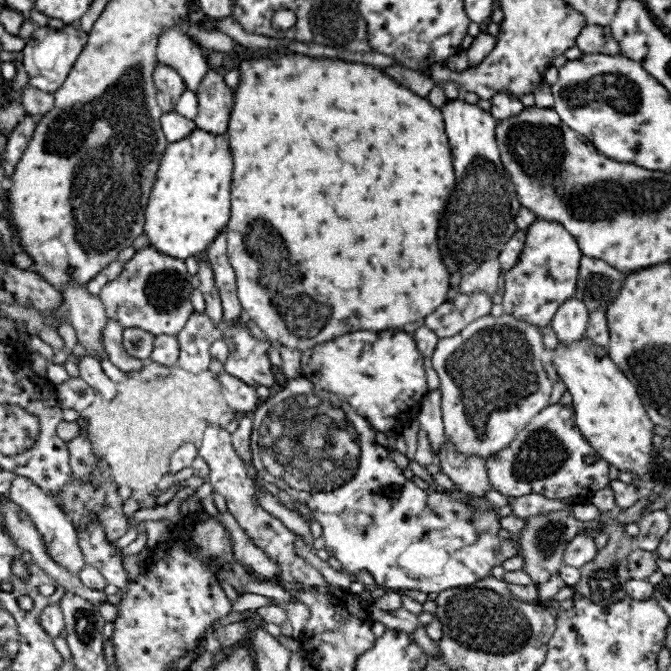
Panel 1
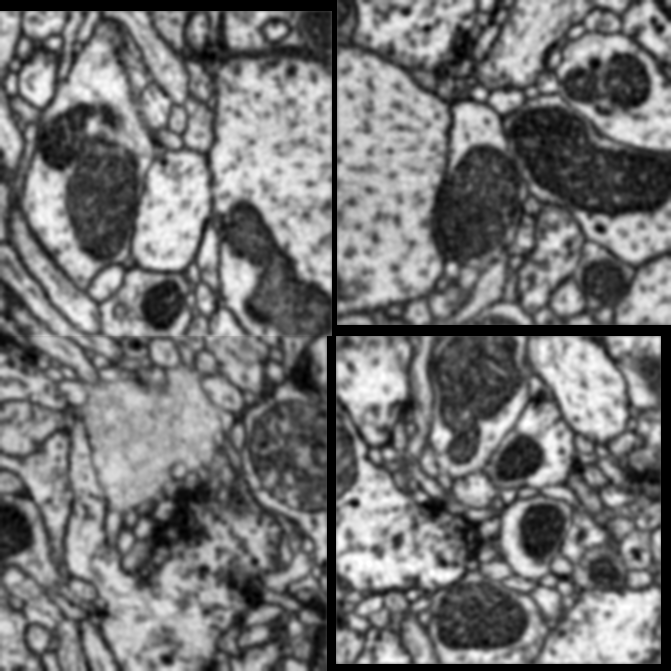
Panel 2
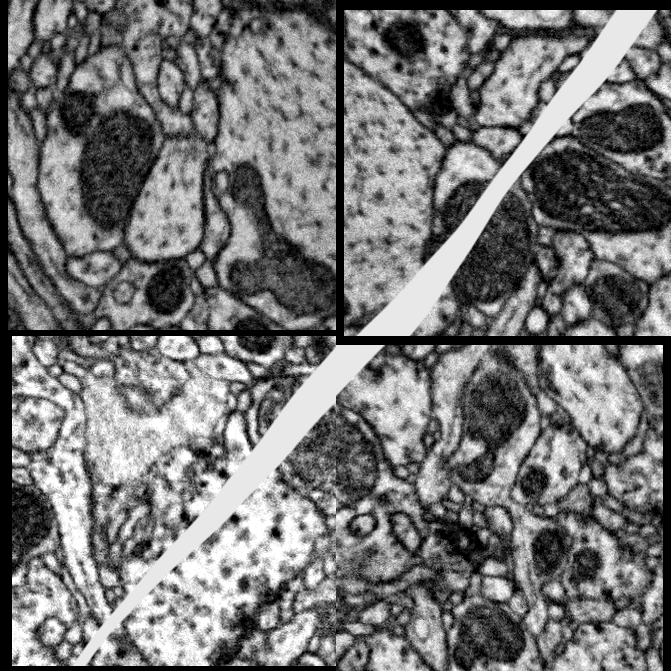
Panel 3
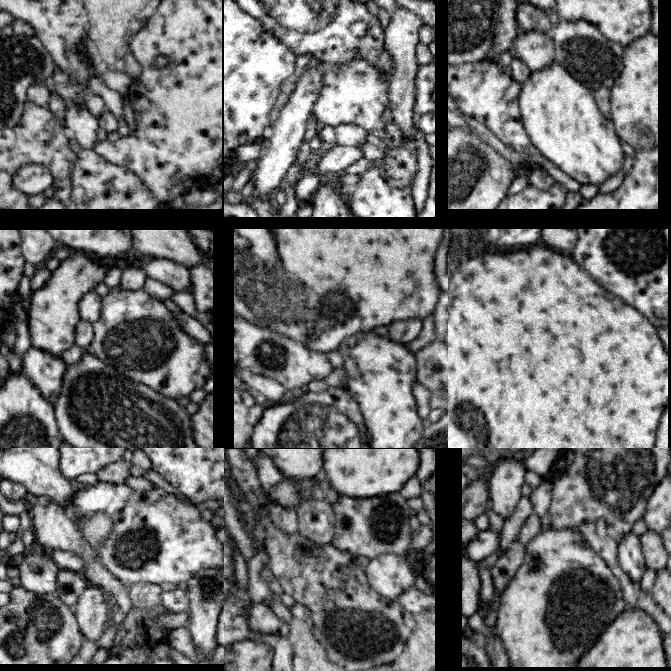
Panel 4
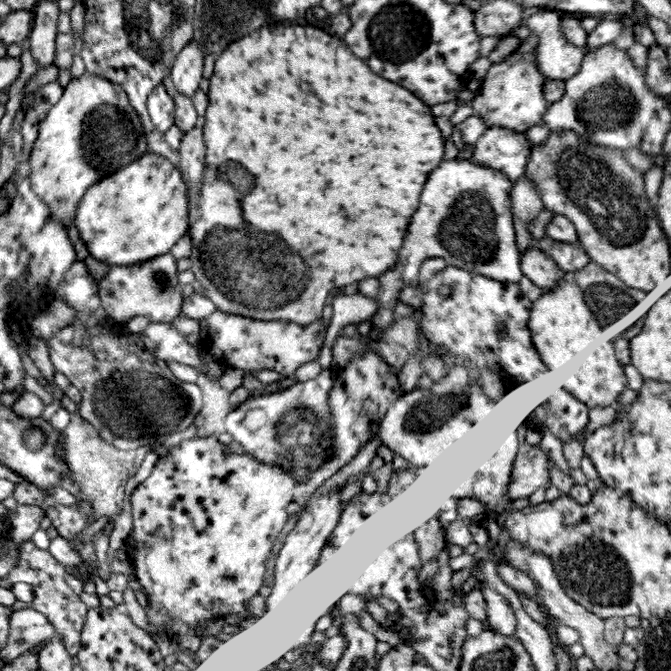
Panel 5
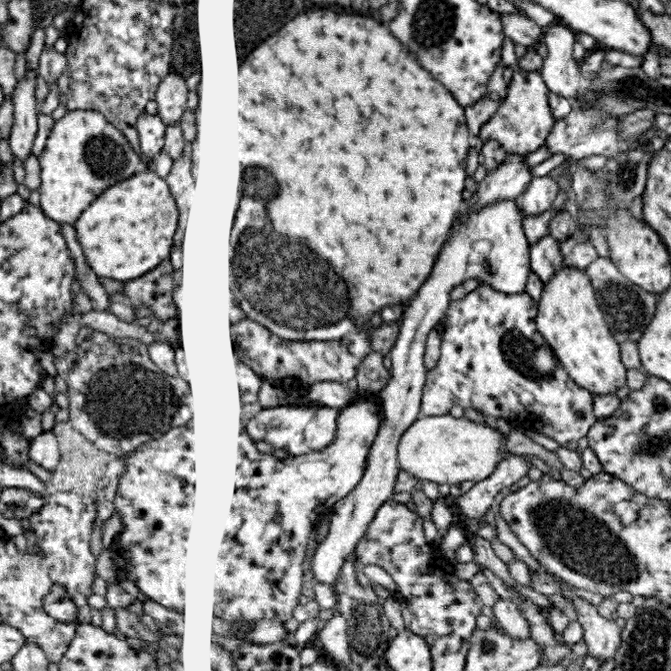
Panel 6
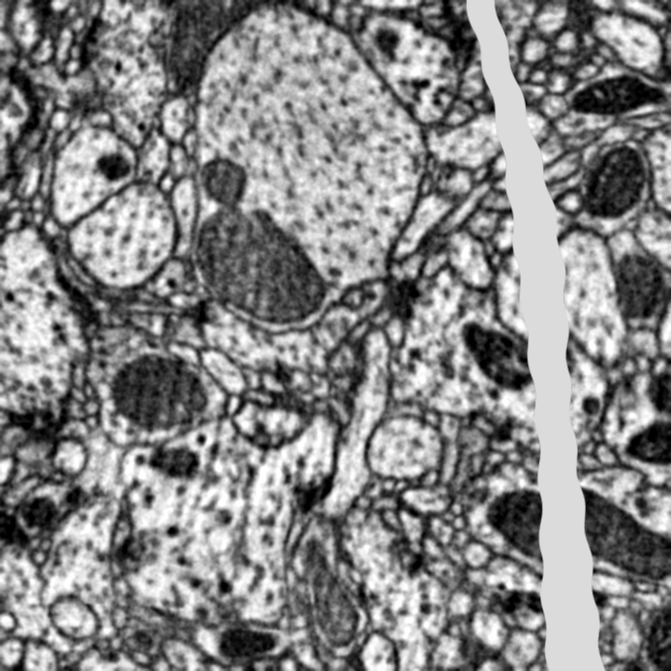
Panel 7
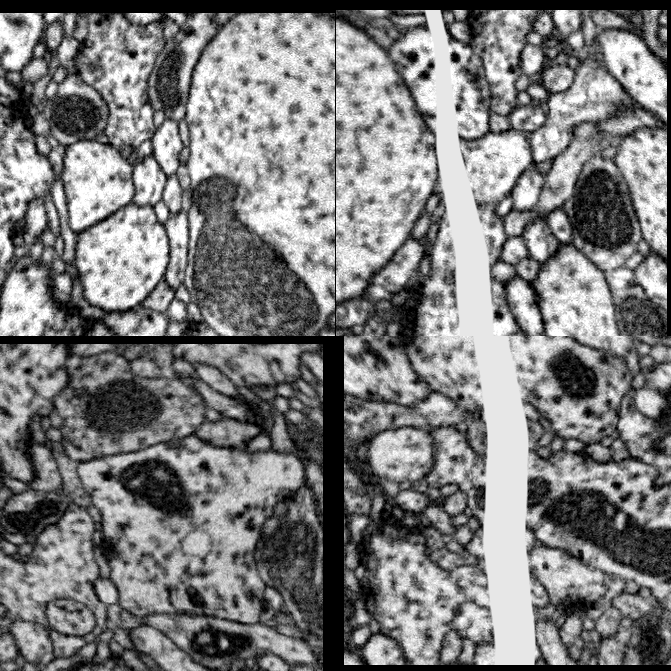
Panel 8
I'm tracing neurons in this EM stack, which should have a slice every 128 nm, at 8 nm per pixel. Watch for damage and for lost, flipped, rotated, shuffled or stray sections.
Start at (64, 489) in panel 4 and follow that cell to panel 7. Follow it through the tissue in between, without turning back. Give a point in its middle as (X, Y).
(406, 447)

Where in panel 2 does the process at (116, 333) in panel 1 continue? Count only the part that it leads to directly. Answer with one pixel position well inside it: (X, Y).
(4, 261)

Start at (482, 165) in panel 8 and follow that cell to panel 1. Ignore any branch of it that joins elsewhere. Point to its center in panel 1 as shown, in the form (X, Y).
(537, 28)

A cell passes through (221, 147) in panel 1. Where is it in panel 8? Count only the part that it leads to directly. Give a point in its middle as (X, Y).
(123, 260)

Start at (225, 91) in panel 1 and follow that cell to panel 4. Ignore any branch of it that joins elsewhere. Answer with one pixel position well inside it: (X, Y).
(667, 593)

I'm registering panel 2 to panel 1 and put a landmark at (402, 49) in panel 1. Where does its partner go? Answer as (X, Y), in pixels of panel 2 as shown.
(401, 42)

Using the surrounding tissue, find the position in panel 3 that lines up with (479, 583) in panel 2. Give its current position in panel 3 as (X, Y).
(490, 600)

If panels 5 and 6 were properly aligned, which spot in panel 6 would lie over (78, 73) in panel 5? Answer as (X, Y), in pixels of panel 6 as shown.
(63, 103)

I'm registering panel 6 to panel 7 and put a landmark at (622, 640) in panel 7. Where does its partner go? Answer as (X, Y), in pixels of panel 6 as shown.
(597, 652)

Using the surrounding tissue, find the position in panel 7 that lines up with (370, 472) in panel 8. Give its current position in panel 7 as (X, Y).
(359, 470)

